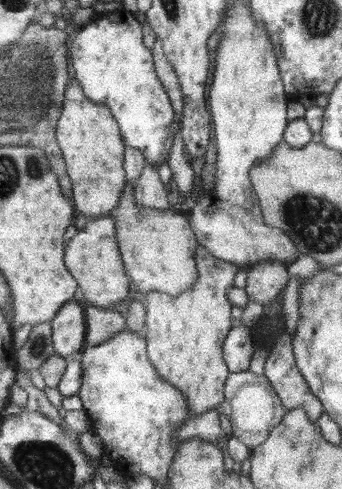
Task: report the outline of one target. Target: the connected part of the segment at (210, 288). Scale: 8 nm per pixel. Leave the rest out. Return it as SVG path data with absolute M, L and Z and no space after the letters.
M202 246L195 249L195 281L177 297L156 291L145 296L143 336L146 357L155 372L184 397L189 416L214 409L223 400L223 387L230 373L222 359L222 344L231 328L232 305L227 301L227 288L233 287L238 267L211 256Z

